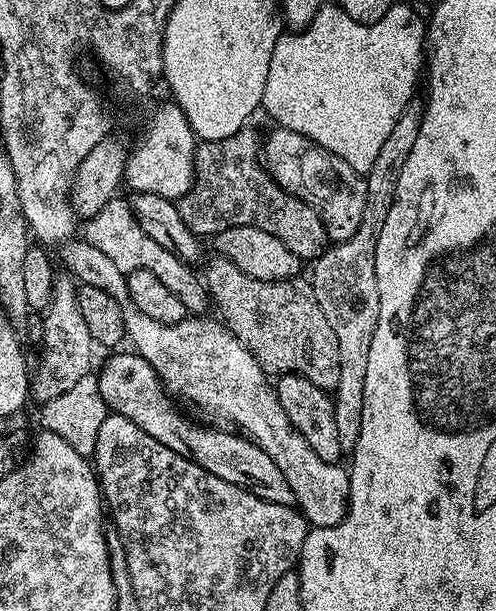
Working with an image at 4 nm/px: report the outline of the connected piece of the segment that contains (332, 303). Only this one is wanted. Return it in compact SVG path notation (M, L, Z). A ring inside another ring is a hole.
M413 100L405 108L405 112L401 112L401 120L397 120L393 132L389 132L377 160L373 160L373 168L369 168L365 176L367 179L365 216L361 224L357 224L357 232L353 232L349 240L328 245L323 255L314 259L312 266L315 267L309 275L311 287L315 289L317 296L317 304L321 304L321 312L325 312L329 320L329 328L333 328L333 336L337 336L341 380L337 382L337 388L333 391L333 401L337 436L345 452L354 451L357 436L361 436L361 408L365 400L365 372L369 369L369 344L373 344L373 332L377 332L379 315L375 267L377 240L381 240L381 228L385 228L385 216L389 216L389 208L393 208L401 168L409 152L413 152L413 144L419 135L423 108L422 101Z

